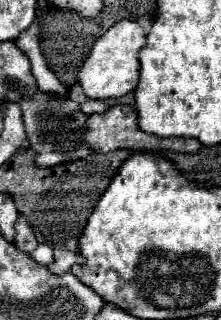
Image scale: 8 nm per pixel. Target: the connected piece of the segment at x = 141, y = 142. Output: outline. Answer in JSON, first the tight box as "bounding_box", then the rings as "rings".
{"bounding_box":[84,106,200,154],"rings":[[[112,106],[102,114],[92,114],[86,120],[86,134],[84,134],[84,142],[98,154],[108,154],[112,150],[142,150],[142,152],[164,152],[164,150],[176,150],[176,152],[192,152],[192,150],[200,150],[200,144],[192,138],[160,138],[160,136],[152,136],[152,134],[144,134],[138,130],[138,114],[134,110],[134,106]]]}

